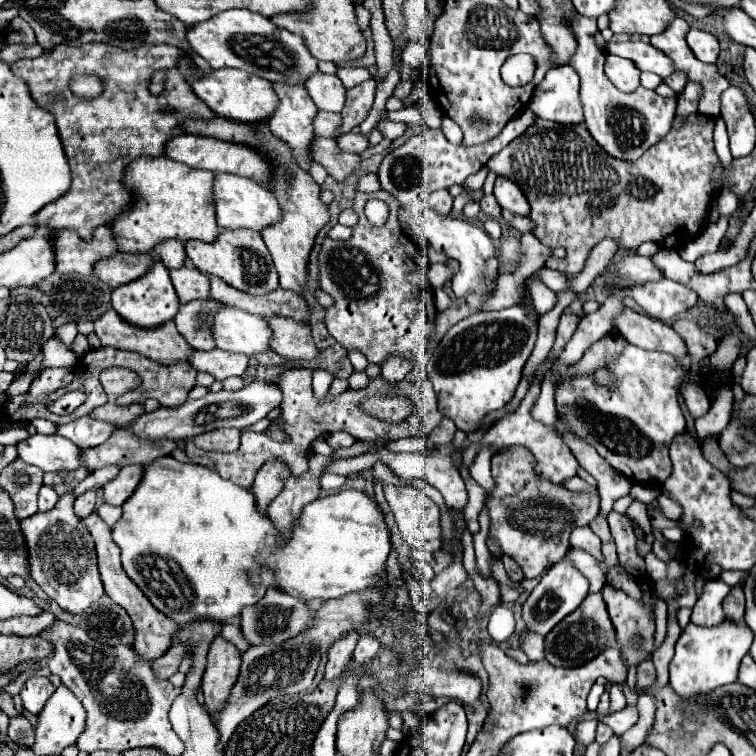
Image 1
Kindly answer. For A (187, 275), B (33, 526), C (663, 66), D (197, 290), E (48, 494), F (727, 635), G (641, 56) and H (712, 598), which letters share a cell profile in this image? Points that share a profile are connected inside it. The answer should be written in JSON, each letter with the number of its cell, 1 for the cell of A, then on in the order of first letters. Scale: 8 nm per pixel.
{"A":1,"B":2,"C":3,"D":1,"E":4,"F":5,"G":3,"H":6}

